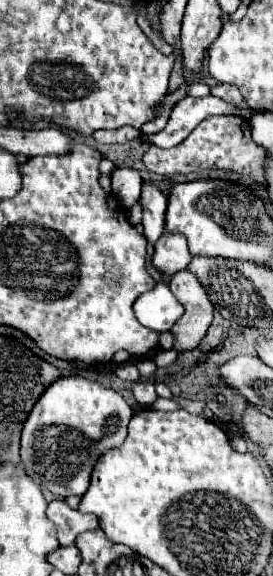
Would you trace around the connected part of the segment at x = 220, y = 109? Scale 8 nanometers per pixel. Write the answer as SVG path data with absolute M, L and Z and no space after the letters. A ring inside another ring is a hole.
M206 95L200 99L184 97L182 101L178 101L174 105L170 119L160 133L154 133L154 135L142 133L140 139L168 149L168 147L182 143L196 129L198 123L202 123L206 117L212 117L212 115L238 115L238 117L250 119L254 115L254 111L250 107L240 109L240 107L226 103L224 99L218 99L214 95Z

